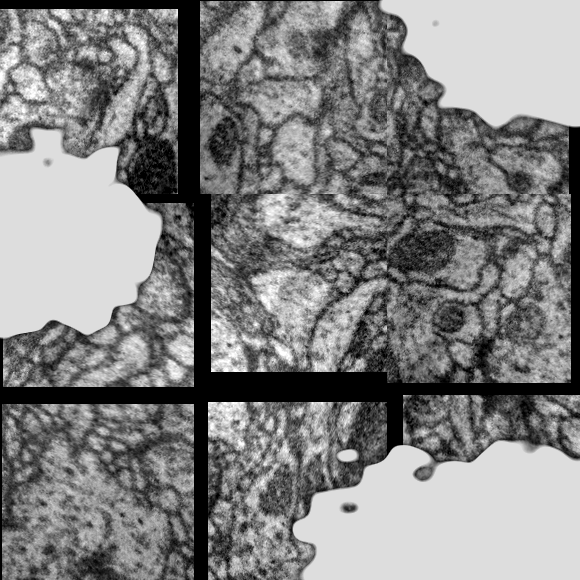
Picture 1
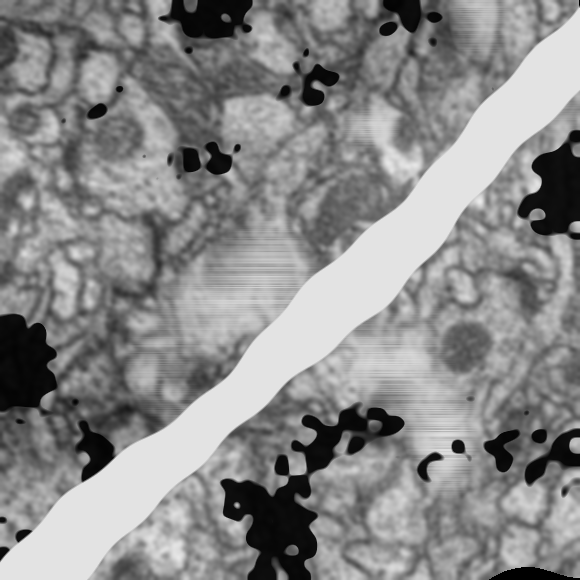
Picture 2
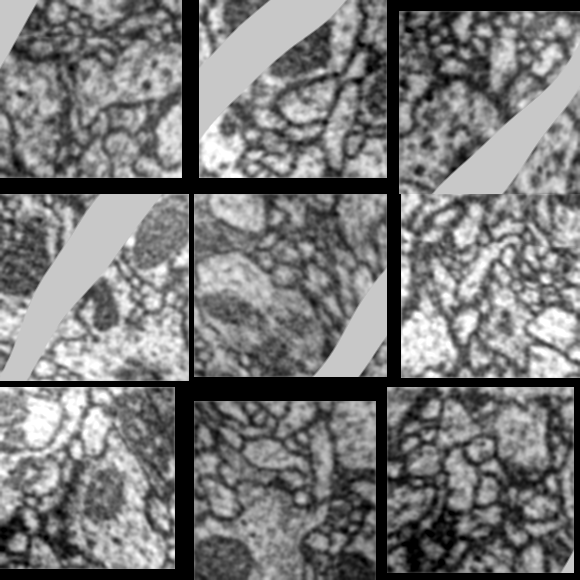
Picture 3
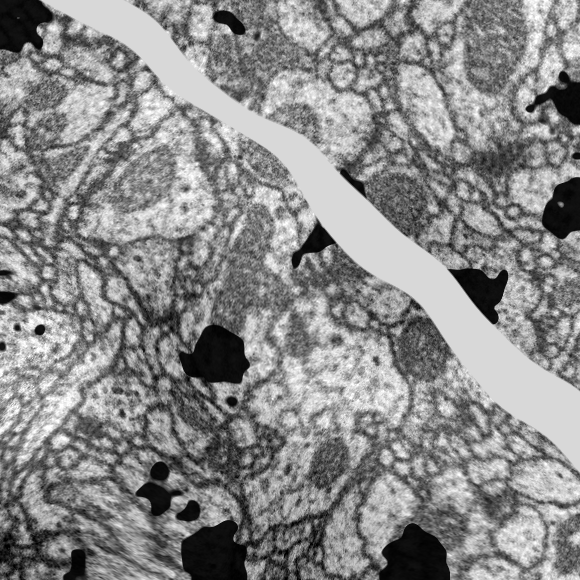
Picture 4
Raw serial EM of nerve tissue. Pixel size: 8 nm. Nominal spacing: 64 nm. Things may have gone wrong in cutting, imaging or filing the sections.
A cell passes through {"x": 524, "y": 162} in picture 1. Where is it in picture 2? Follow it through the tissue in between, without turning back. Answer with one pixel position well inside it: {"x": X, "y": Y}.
{"x": 388, "y": 566}

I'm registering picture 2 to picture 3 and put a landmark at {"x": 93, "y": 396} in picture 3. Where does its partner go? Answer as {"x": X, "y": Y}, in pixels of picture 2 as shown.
{"x": 96, "y": 36}

